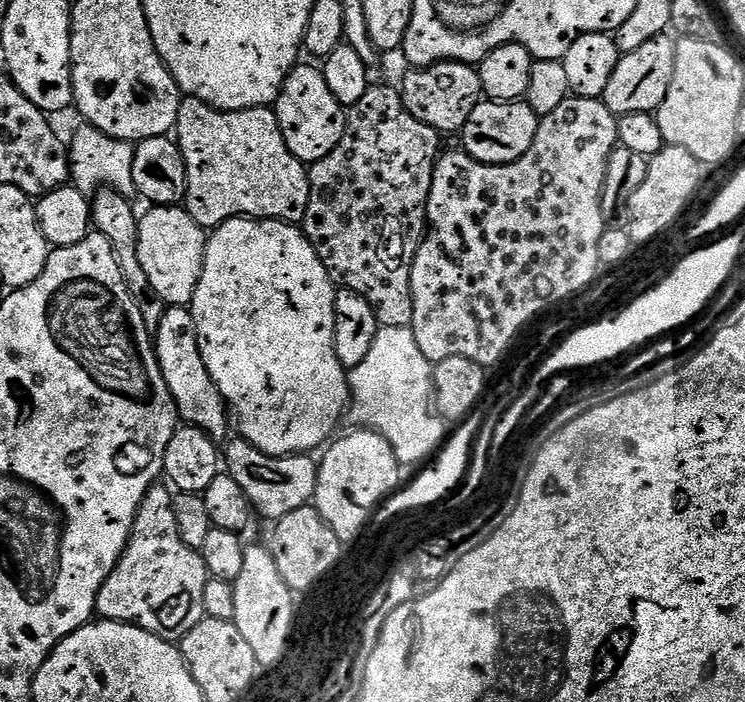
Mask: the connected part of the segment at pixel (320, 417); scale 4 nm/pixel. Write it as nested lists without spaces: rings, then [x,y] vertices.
[[[237,218],[228,220],[224,224],[220,224],[217,228],[207,237],[206,247],[204,250],[204,269],[200,275],[200,281],[196,287],[196,293],[190,305],[190,311],[193,318],[196,320],[196,329],[200,335],[200,349],[202,350],[202,358],[206,362],[206,370],[210,370],[210,378],[214,378],[214,382],[218,386],[218,390],[224,396],[224,403],[228,405],[231,415],[234,417],[234,424],[240,427],[239,435],[251,442],[254,446],[258,446],[258,450],[262,450],[271,456],[295,456],[297,454],[312,454],[315,453],[315,448],[327,445],[333,439],[336,427],[340,424],[340,419],[345,419],[346,413],[350,408],[350,376],[346,371],[344,364],[341,362],[338,354],[336,353],[336,294],[338,288],[332,279],[332,275],[326,270],[326,266],[322,262],[322,258],[318,258],[318,254],[314,250],[314,246],[304,235],[303,231],[295,223],[285,222],[283,220],[257,220],[255,218]]]

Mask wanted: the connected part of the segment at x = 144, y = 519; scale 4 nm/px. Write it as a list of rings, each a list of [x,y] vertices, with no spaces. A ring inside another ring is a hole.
[[[154,486],[146,494],[136,515],[128,548],[98,594],[96,612],[103,619],[133,624],[158,638],[178,642],[186,634],[190,634],[190,630],[194,630],[194,626],[198,626],[200,620],[205,619],[204,599],[210,577],[203,555],[197,549],[188,546],[182,538],[178,518],[174,516],[173,493],[167,487],[160,487]]]

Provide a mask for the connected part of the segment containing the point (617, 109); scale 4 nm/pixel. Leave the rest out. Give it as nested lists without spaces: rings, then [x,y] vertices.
[[[668,34],[659,36],[646,42],[646,46],[638,46],[638,50],[621,55],[614,70],[614,78],[610,78],[610,86],[606,86],[602,97],[604,104],[617,117],[643,112],[655,113],[662,106],[672,85],[676,62],[676,40],[670,37]]]

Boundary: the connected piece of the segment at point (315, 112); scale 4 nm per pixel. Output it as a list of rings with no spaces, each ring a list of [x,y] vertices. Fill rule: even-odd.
[[[297,63],[291,74],[284,79],[274,111],[290,154],[294,154],[294,158],[301,160],[305,166],[311,166],[329,156],[338,146],[338,142],[342,142],[348,118],[345,105],[334,98],[323,71],[304,63]]]

